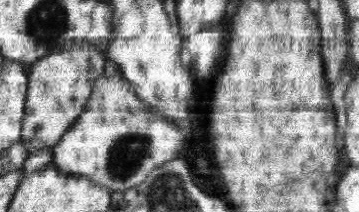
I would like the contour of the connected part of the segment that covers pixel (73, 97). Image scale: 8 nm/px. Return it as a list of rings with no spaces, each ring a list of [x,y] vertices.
[[[80,43],[60,49],[28,66],[27,98],[20,142],[29,153],[53,147],[87,108],[96,78],[104,71],[108,58],[94,46]]]

